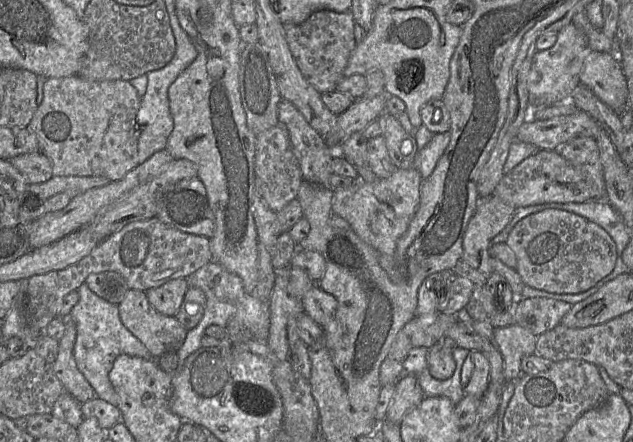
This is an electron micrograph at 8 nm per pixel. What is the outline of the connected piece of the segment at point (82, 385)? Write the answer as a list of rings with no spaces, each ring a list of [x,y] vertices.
[[[69,318],[66,319],[65,332],[59,341],[58,355],[51,367],[66,392],[81,404],[93,399],[95,391],[76,365],[73,355],[76,334],[75,323]]]

